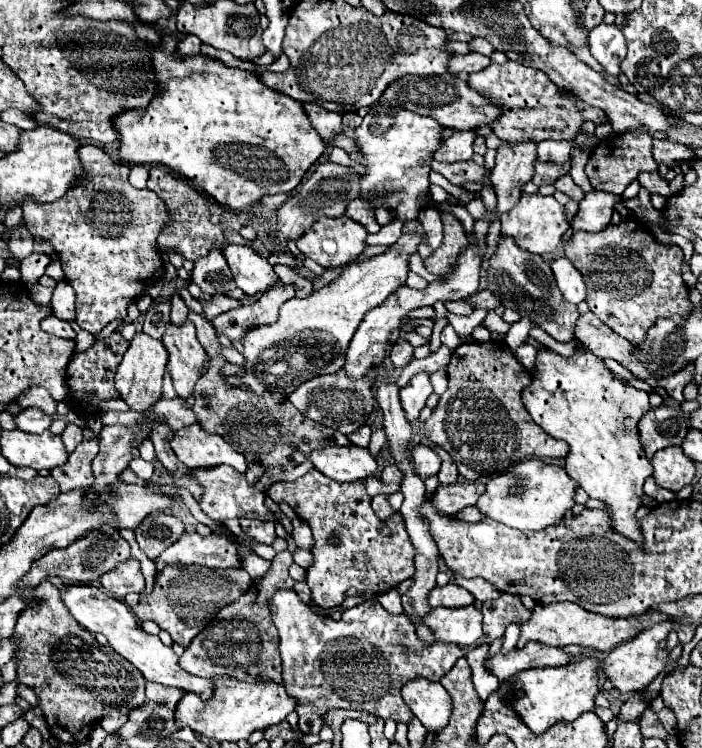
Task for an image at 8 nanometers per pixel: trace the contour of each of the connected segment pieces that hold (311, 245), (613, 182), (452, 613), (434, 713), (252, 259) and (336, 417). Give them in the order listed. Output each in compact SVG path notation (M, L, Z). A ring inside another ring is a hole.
M348 216L320 218L312 224L312 228L308 228L304 232L304 236L296 242L296 246L306 256L310 256L314 262L318 262L320 266L338 268L338 266L344 266L346 262L350 262L352 258L358 258L366 250L366 236L368 236L368 230L360 222L356 222Z
M636 126L636 130L628 130L624 134L610 134L600 140L586 164L586 176L590 184L596 190L620 196L624 188L638 178L640 172L658 172L658 164L652 158L652 142L654 138L648 134L646 126Z
M470 604L464 608L432 608L424 616L424 626L432 630L434 640L472 646L482 638L482 614Z
M414 678L404 684L402 698L408 708L420 718L428 732L438 732L448 724L452 702L440 682L428 682L426 678Z
M228 244L222 254L232 270L236 286L242 288L248 296L264 292L270 286L278 284L278 276L274 268L268 264L266 258L256 254L252 248Z
M340 370L336 374L318 376L318 378L312 378L312 380L300 384L288 398L302 414L312 418L314 422L336 428L342 434L350 434L366 422L368 414L376 406L376 400L370 394L370 390L372 390L372 374L368 374L364 380L350 380Z

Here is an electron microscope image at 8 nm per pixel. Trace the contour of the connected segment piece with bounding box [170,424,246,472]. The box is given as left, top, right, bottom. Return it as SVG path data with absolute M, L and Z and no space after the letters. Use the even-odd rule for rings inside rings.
M186 426L174 432L170 442L174 454L188 468L206 468L216 464L228 464L238 472L246 472L246 460L218 434L208 434L202 426Z

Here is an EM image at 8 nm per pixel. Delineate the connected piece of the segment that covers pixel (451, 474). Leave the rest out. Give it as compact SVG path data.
M432 446L432 448L434 448L434 450L440 454L440 458L442 458L442 468L440 468L440 472L438 472L438 482L440 482L440 484L452 484L452 482L456 482L458 470L456 470L456 464L452 462L450 454L444 452L444 448L440 448L440 446Z

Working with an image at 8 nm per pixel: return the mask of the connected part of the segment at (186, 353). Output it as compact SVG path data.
M186 322L184 326L170 324L162 342L170 354L168 372L172 376L174 390L178 396L190 398L206 364L206 352L196 338L192 322Z

